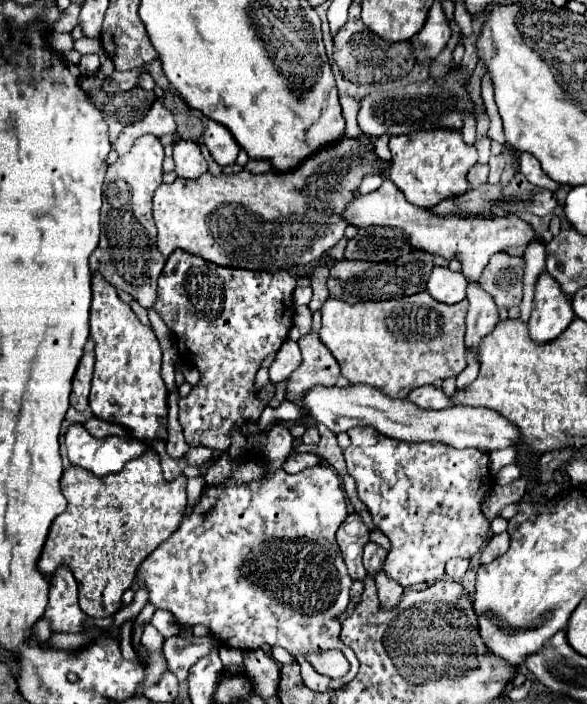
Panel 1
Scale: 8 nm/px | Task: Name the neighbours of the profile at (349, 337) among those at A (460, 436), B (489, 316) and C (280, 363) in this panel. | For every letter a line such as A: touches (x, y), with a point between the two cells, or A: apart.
A: touches (378, 390)
B: touches (464, 324)
C: apart

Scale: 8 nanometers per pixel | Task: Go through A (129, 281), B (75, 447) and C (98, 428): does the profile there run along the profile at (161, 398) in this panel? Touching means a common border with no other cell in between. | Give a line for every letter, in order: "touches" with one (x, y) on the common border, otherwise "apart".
A: touches (105, 279)
B: touches (138, 439)
C: touches (112, 423)

